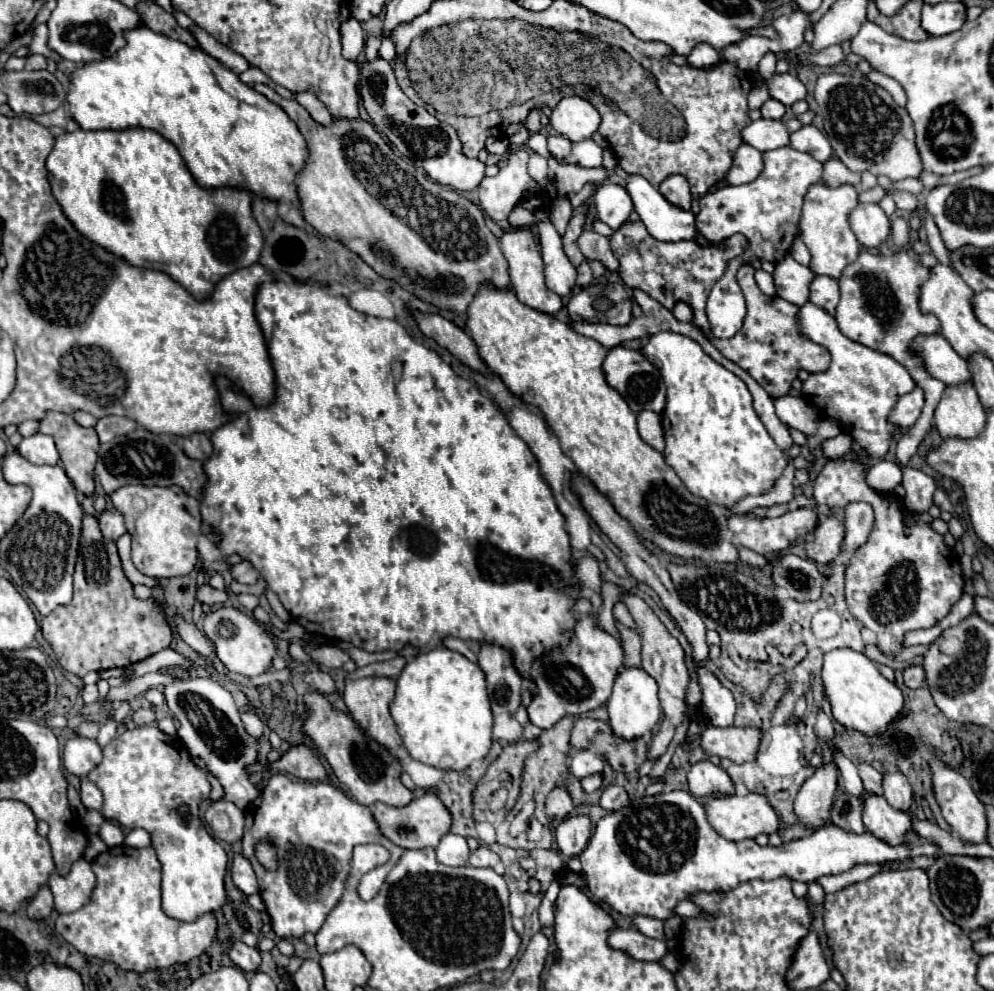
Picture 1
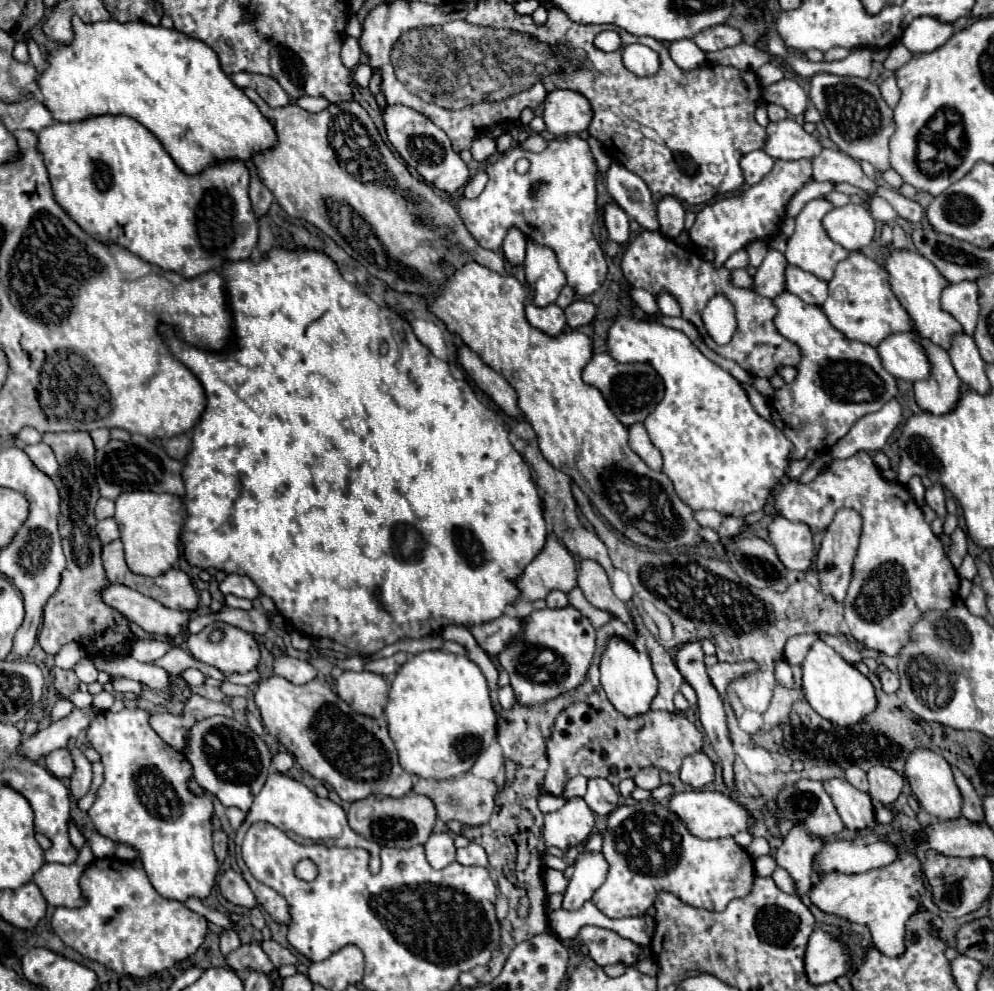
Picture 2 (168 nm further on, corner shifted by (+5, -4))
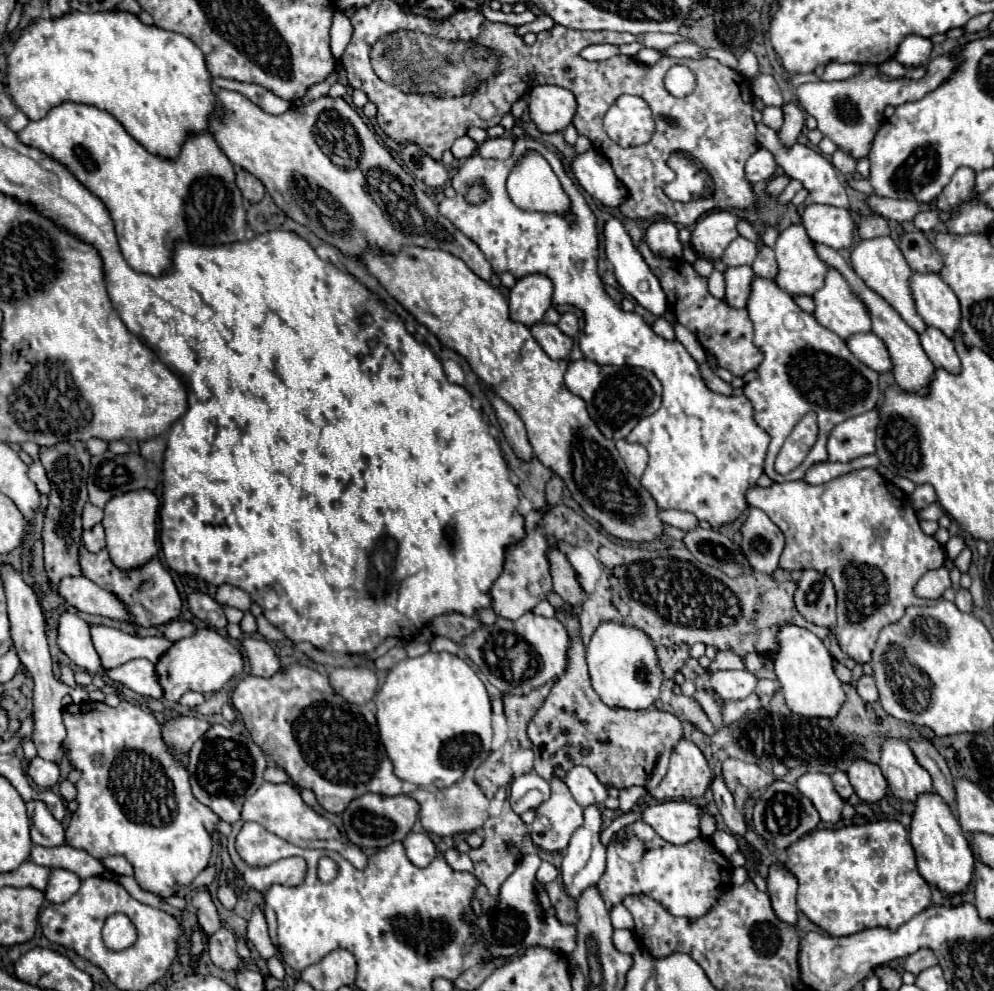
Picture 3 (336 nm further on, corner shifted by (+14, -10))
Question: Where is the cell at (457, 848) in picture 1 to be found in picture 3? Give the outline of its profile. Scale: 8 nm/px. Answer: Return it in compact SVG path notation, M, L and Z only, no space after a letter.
M410 832L404 838L404 846L406 846L410 862L418 868L430 866L432 858L436 858L436 854L438 854L438 848L434 846L434 842L430 840L430 836L426 832L420 832L420 834Z

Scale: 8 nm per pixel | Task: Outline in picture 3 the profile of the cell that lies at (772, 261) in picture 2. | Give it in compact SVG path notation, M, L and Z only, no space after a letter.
M738 266L738 268L728 268L724 272L726 278L726 302L734 308L744 308L750 298L750 286L752 278L756 278L754 270L750 266Z

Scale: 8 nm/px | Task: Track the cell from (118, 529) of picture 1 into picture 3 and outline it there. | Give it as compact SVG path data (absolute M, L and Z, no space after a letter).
M96 524L90 530L84 530L84 548L90 552L98 552L102 548L106 548L106 534L104 534L104 526Z

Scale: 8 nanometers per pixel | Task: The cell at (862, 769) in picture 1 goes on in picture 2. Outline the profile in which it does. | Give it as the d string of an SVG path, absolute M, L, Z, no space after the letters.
M849 766L849 768L845 770L845 778L847 778L847 782L853 784L857 790L867 792L869 782L867 782L867 774L865 774L861 768L857 768L857 766Z

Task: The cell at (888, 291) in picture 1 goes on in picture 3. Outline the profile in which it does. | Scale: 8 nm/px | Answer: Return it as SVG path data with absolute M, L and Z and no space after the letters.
M828 270L824 286L812 298L816 302L816 320L842 340L848 340L852 334L868 334L872 330L868 308L838 270Z

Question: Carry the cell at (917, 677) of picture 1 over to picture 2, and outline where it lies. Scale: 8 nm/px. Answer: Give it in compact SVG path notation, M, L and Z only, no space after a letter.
M881 670L881 672L879 672L879 680L881 680L883 692L893 694L893 692L899 690L899 680L897 680L897 674L895 674L895 672L891 672L891 670Z

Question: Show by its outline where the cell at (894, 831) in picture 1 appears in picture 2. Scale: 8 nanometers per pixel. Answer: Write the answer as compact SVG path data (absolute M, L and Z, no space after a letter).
M845 778L825 780L823 788L831 796L831 800L837 808L837 814L841 816L843 824L849 830L865 832L865 830L877 828L875 810L871 804L871 796L867 792L853 788Z

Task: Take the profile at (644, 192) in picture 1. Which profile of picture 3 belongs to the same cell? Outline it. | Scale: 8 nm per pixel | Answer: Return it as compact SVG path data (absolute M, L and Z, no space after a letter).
M588 150L584 154L578 154L572 162L572 170L582 188L604 206L620 208L626 202L628 192L616 178L610 162L604 158L602 152Z

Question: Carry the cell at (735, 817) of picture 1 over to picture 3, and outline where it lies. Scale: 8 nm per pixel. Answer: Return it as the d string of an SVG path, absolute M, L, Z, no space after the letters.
M666 800L644 808L642 818L664 840L672 844L686 844L700 838L700 814L704 810L688 800Z

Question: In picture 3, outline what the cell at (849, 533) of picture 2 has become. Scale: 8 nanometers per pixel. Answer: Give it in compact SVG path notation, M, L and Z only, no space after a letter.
M804 570L794 594L798 612L818 626L836 622L836 590L832 580L818 570Z

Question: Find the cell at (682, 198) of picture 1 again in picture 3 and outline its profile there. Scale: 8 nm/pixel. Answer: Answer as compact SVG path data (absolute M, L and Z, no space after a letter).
M656 220L646 230L646 242L656 256L664 258L682 258L682 244L678 240L678 228L674 222Z

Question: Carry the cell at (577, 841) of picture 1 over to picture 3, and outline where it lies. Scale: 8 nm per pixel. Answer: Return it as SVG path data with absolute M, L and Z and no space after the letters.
M554 778L550 786L552 796L536 808L536 818L530 826L530 838L546 852L562 852L572 834L584 824L584 816L582 808L576 804L562 780Z

